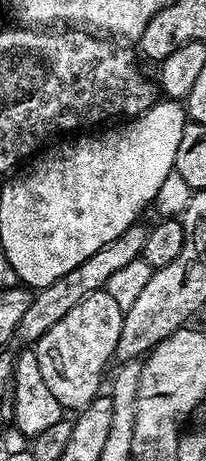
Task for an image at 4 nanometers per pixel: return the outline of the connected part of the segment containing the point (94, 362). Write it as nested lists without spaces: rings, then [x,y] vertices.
[[[104,291],[91,293],[78,303],[78,307],[70,307],[70,311],[66,311],[66,315],[62,315],[62,319],[36,341],[34,348],[42,380],[65,411],[85,409],[101,392],[100,384],[103,381],[105,384],[106,374],[116,355],[123,318],[124,310],[118,307],[113,296]]]

